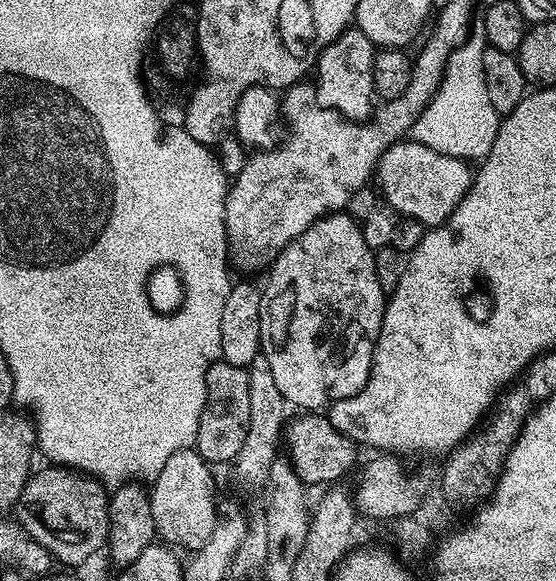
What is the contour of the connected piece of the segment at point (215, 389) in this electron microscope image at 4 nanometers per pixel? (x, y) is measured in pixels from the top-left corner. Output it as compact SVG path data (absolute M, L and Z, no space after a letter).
M213 362L206 373L206 399L204 412L200 412L200 428L194 441L198 454L209 464L233 463L234 457L244 448L244 436L248 436L248 424L252 416L252 404L248 400L247 367Z

